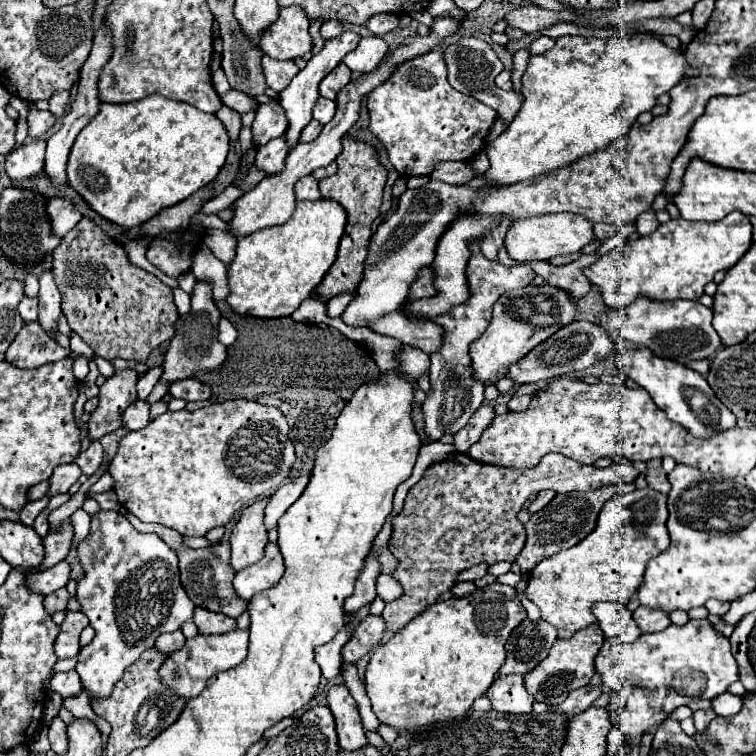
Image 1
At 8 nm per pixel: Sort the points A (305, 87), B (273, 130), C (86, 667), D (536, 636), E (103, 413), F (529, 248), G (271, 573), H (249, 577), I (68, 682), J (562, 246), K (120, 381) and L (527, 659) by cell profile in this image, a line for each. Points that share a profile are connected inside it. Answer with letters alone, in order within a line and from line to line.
A
B
C
D L
E K
F J
G H
I

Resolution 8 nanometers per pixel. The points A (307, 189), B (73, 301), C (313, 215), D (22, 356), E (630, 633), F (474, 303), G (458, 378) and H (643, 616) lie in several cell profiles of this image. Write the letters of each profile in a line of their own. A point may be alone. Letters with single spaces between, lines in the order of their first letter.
A
B
C
D
E
F G
H

